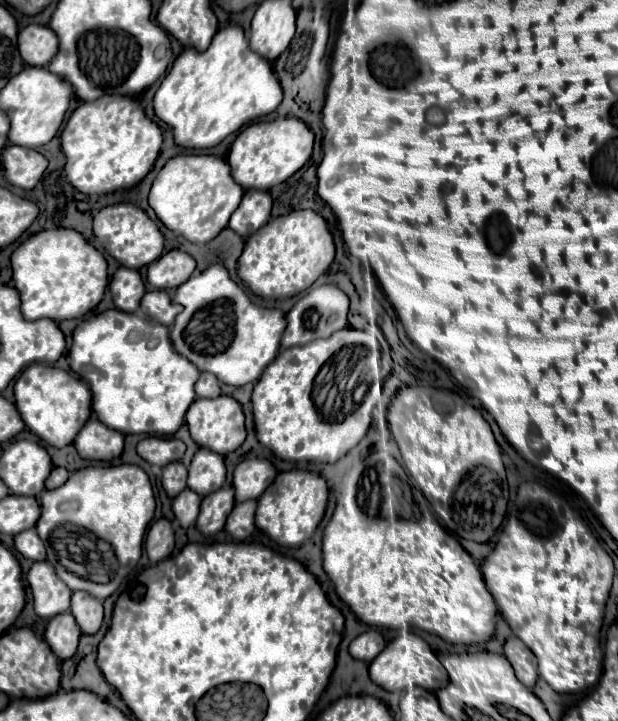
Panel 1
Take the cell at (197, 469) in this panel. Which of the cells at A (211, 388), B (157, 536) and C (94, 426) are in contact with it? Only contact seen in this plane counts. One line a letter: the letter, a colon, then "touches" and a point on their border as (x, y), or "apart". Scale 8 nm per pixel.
A: apart
B: apart
C: apart

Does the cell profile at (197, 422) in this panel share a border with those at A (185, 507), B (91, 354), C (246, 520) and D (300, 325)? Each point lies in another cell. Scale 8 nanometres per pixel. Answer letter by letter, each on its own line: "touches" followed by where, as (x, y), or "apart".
A: apart
B: touches (187, 409)
C: apart
D: apart

